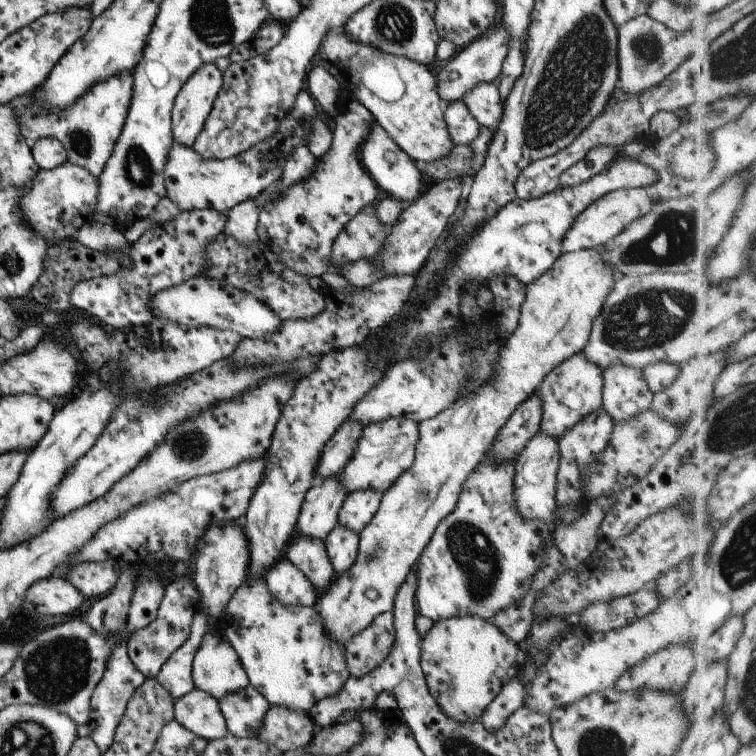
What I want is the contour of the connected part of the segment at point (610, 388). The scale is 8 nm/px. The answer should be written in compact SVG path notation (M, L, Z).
M622 363L603 371L603 408L614 424L626 422L651 408L654 393L648 388L642 368Z

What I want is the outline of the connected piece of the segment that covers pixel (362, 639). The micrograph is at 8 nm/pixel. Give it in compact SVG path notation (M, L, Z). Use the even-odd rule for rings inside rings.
M390 612L377 616L368 628L344 645L346 666L351 676L366 676L388 658L395 638L394 617Z

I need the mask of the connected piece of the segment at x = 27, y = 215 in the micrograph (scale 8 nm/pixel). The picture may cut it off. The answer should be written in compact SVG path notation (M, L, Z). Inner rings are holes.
M66 161L54 170L40 169L28 188L20 192L20 212L24 212L24 222L34 232L40 232L40 236L48 236L48 240L58 246L59 243L75 238L83 224L94 221L99 188L99 178L92 176L86 168Z

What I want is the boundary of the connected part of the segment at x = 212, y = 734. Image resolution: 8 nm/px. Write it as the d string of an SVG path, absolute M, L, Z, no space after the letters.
M194 688L174 701L174 716L184 728L204 740L221 739L229 732L218 700L200 689Z

